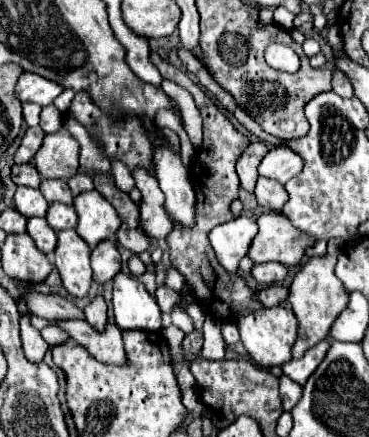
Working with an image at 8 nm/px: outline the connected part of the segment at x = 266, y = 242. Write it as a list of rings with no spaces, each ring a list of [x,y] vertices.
[[[282,211],[260,215],[258,227],[260,231],[248,251],[254,263],[280,261],[288,267],[298,265],[306,249],[316,241],[312,235],[298,231]]]

